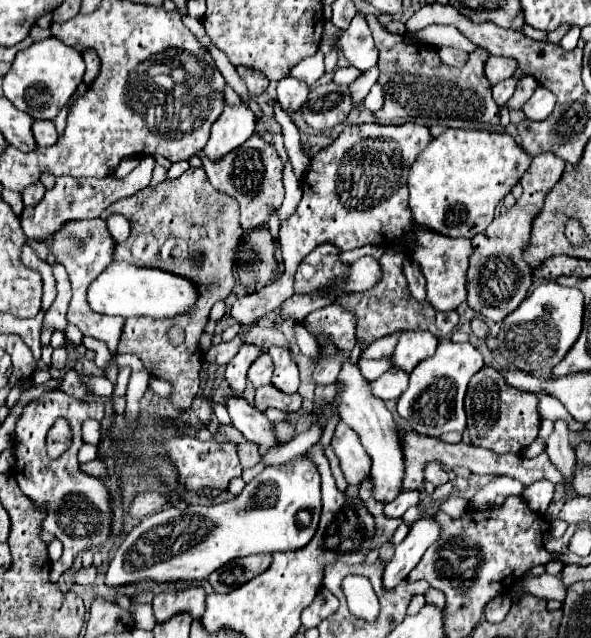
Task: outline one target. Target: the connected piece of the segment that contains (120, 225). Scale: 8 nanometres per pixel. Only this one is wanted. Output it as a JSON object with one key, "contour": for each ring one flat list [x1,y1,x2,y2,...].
{"contour":[[112,214,108,220,108,229,116,242,124,242,130,236,130,222,122,214]]}

